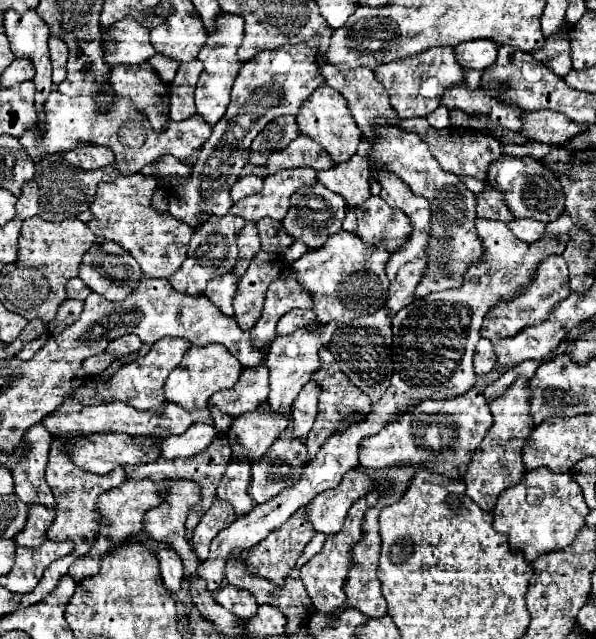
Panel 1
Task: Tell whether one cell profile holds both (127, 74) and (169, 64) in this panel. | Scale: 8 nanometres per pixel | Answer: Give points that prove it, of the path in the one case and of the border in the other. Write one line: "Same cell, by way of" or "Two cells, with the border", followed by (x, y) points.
Two cells, with the border (148, 62), (152, 64), (153, 69), (155, 69), (157, 75), (162, 79), (162, 81), (166, 84), (169, 84)

